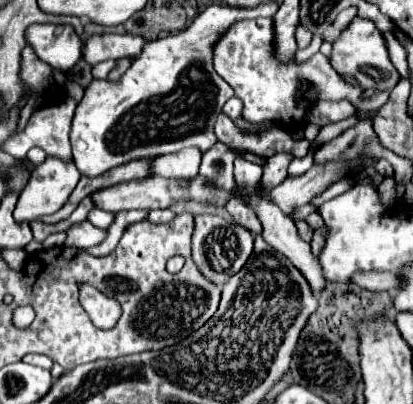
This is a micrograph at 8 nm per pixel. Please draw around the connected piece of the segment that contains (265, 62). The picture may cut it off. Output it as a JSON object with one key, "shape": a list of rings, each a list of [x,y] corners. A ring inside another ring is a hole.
{"shape":[[[248,19],[236,23],[228,29],[228,35],[220,39],[214,47],[214,69],[216,73],[234,89],[234,93],[244,103],[244,119],[250,123],[272,121],[286,131],[298,131],[304,127],[306,113],[316,101],[350,101],[362,113],[376,113],[390,99],[390,91],[376,91],[372,97],[362,97],[364,89],[360,85],[346,83],[328,63],[326,55],[316,53],[308,61],[298,63],[296,59],[280,61],[276,57],[274,45],[274,21],[272,19]],[[312,93],[312,101],[306,101],[306,95]]]}

